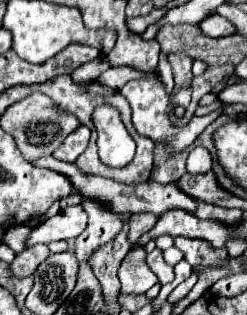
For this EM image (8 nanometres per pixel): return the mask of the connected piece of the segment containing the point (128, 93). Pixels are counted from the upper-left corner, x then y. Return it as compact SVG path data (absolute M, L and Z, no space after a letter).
M149 79L149 83L129 81L129 83L125 83L125 85L121 87L121 93L123 93L123 97L127 97L127 101L129 101L131 109L133 109L133 125L135 125L135 129L137 129L141 135L145 135L145 137L149 137L149 139L153 139L153 141L163 141L163 139L167 139L167 141L173 145L173 149L177 149L177 151L187 149L187 147L197 139L195 135L201 135L201 131L203 131L207 125L211 124L213 119L219 115L219 111L215 111L215 113L209 113L209 115L201 117L194 116L189 122L189 127L185 127L185 129L175 129L175 127L171 127L170 112L172 108L178 106L187 108L189 101L191 101L191 89L183 89L181 93L177 93L177 95L172 97L165 93L163 83L161 83L159 79Z

